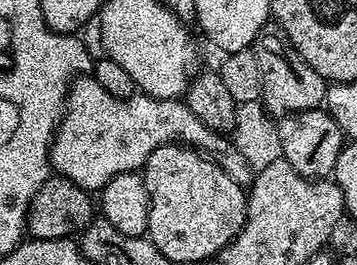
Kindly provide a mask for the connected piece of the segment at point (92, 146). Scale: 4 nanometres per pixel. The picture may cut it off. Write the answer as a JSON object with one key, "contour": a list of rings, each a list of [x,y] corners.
{"contour":[[[81,75],[68,86],[68,100],[66,102],[66,112],[60,122],[55,137],[52,138],[52,148],[50,150],[50,165],[59,176],[70,179],[78,187],[89,191],[99,191],[103,189],[114,175],[123,173],[134,173],[143,170],[144,165],[150,159],[152,152],[163,145],[179,143],[194,149],[199,149],[201,153],[213,158],[234,183],[248,187],[252,184],[254,170],[250,163],[232,139],[223,133],[215,133],[190,107],[180,99],[171,101],[170,99],[158,100],[156,97],[145,97],[143,95],[133,95],[127,100],[115,98],[109,91],[104,91],[91,75]]]}

